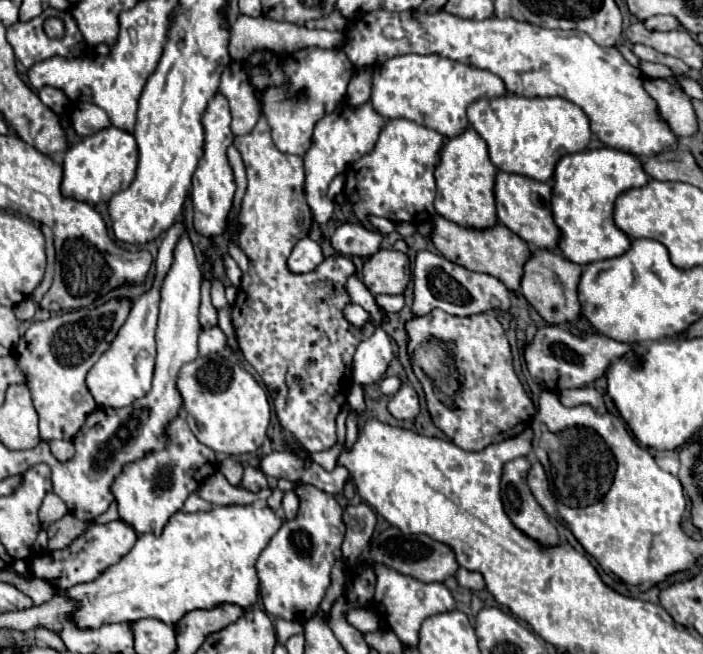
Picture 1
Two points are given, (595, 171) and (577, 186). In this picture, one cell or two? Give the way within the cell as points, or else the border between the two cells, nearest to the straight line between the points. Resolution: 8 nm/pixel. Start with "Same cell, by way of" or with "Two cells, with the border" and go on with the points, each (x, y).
Same cell, by way of (584, 175)

